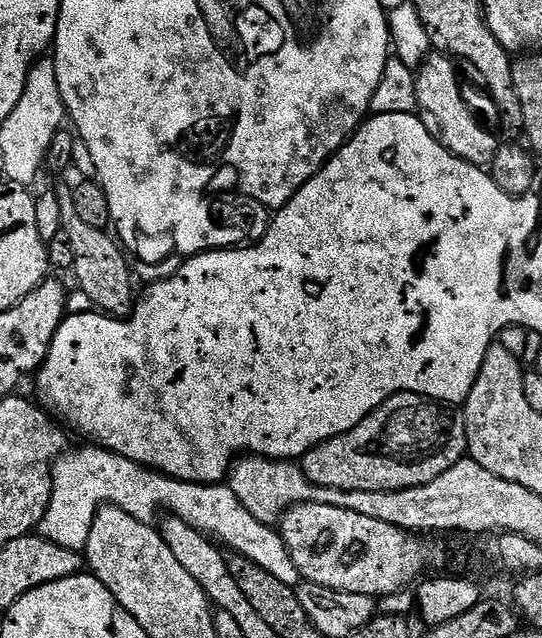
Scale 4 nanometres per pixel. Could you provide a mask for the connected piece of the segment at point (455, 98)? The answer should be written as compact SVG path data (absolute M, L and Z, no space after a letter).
M430 53L426 56L425 62L416 71L416 114L428 129L428 133L432 133L432 137L440 141L440 145L444 145L456 157L486 169L496 157L500 139L497 134L494 136L488 128L482 127L481 121L470 112L470 107L462 96L462 87L458 84L458 71L454 66L455 60L449 54Z

